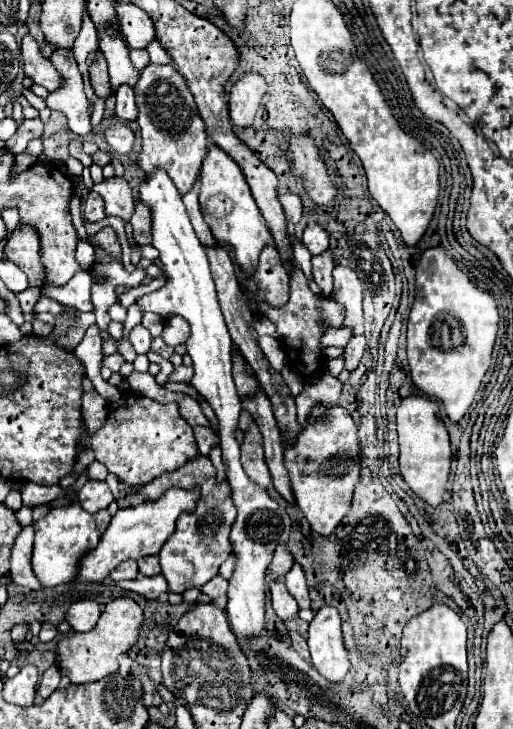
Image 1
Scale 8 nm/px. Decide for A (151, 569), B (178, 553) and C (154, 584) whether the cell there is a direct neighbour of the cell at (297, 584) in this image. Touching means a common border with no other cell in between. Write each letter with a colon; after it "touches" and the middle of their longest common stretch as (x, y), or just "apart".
A: apart
B: apart
C: apart

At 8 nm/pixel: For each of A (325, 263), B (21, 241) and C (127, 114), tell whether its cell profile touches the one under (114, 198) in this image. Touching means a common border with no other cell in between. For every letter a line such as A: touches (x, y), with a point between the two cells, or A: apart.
A: apart
B: apart
C: apart

